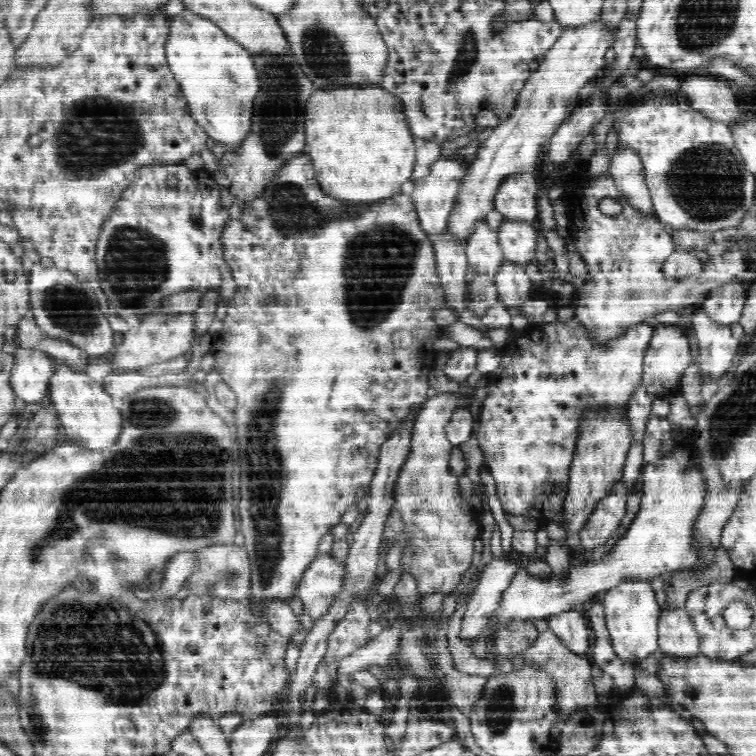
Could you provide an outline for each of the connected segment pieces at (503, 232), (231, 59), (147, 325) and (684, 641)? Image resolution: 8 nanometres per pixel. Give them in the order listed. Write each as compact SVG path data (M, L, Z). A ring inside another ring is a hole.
M504 218L497 229L497 237L502 247L505 259L516 263L516 266L530 265L535 259L536 246L538 246L538 225L511 222Z
M185 9L170 17L171 34L167 40L167 62L172 75L179 81L191 116L215 142L225 144L227 150L238 150L250 135L255 113L255 100L261 89L261 74L256 66L255 56L248 53L238 41L228 37L214 21L198 16Z
M192 313L148 314L144 320L130 325L122 342L113 349L110 364L122 369L120 372L136 371L139 368L166 362L176 356L186 354L196 343L193 340L193 329L196 328L193 320L194 314Z
M685 608L662 610L657 631L663 656L690 659L700 655L700 639Z

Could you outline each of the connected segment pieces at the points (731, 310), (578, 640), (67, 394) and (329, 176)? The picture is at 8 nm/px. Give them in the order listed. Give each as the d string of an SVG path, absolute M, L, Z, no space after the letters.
M731 280L724 283L708 293L701 303L701 309L712 322L728 327L741 319L747 289L747 283L742 281Z
M584 610L561 612L545 619L549 630L555 633L573 654L587 656L590 630L584 622Z
M56 364L48 387L47 400L58 414L59 424L64 427L70 441L78 442L90 450L111 447L123 432L123 418L119 404L106 391L99 380L86 375L84 369L71 369Z
M362 86L362 87L338 87L333 90L316 90L307 103L307 115L305 116L305 137L306 146L304 153L312 159L313 170L316 172L316 181L324 194L340 198L340 200L352 200L360 204L376 204L384 199L390 199L391 196L398 195L401 192L402 184L411 181L415 168L416 145L408 123L405 122L404 108L401 101L394 94L387 92L382 86Z

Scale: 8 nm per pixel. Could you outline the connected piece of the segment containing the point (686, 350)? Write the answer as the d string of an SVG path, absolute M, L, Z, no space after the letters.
M659 324L653 329L653 334L649 344L644 352L644 368L643 368L643 385L648 395L653 398L672 398L673 396L682 393L680 379L684 374L684 370L692 364L692 355L690 355L690 344L688 343L689 330L676 325L661 325Z

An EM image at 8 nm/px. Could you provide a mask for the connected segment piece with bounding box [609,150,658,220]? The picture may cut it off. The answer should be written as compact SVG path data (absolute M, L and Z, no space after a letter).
M624 150L614 154L609 167L616 187L626 202L647 218L658 220L652 204L651 192L645 181L644 168L640 157L632 150Z

